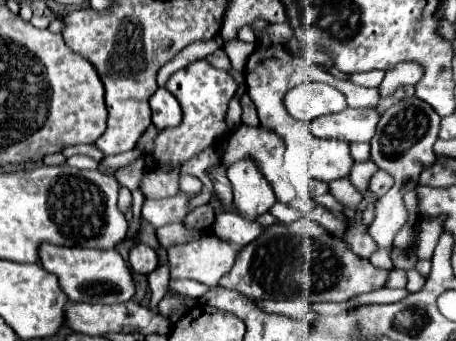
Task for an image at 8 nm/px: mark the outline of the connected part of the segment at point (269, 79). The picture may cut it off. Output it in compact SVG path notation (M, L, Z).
M256 47L256 51L250 55L248 63L246 63L246 87L248 87L248 95L250 99L254 101L256 105L256 111L258 111L258 119L260 119L260 125L278 133L284 141L286 141L286 149L284 153L284 162L280 165L280 183L288 183L294 187L294 193L296 197L290 201L290 203L284 203L290 206L294 206L294 209L310 216L311 219L320 223L324 228L330 231L332 234L342 237L345 233L347 225L333 215L328 209L326 209L320 203L316 203L314 199L308 197L308 193L312 191L312 183L314 181L322 181L322 179L316 179L310 175L310 171L306 169L306 155L312 153L314 147L314 139L320 139L312 133L310 129L310 123L304 123L304 121L298 121L294 117L288 115L288 111L284 109L284 95L288 89L300 85L300 83L306 83L306 81L320 81L320 83L328 83L332 85L334 89L338 89L340 93L346 95L346 101L350 107L354 109L360 109L360 107L376 107L378 101L380 101L380 93L378 89L366 89L366 87L360 87L360 85L354 85L350 81L344 81L344 79L336 79L334 75L330 75L324 67L316 65L316 63L310 63L308 59L304 57L294 57L290 55L286 49L280 49L280 47Z

